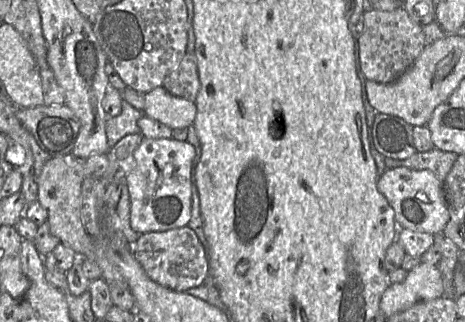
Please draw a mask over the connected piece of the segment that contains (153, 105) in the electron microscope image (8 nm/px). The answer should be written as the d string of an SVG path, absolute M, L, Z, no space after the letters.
M162 85L145 93L145 105L142 112L143 115L174 130L193 125L197 107L195 102L172 95Z

